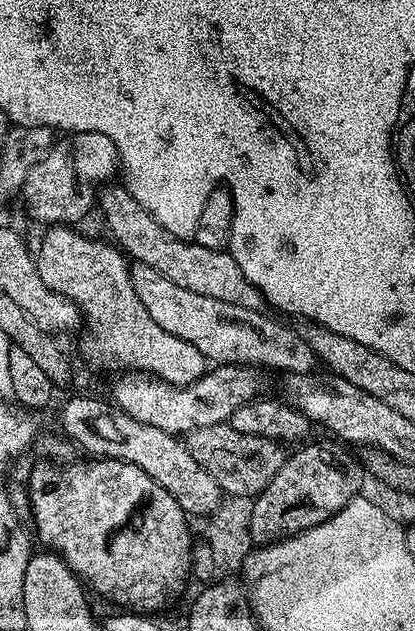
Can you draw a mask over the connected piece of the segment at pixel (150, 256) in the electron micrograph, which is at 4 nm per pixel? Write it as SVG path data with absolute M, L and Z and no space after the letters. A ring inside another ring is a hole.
M127 188L107 190L103 191L105 194L101 198L99 195L98 210L100 206L104 226L112 233L111 241L132 262L150 264L154 272L162 272L162 276L166 276L166 280L174 280L178 288L190 288L190 292L238 304L242 308L259 311L265 309L264 295L257 286L250 284L250 280L246 280L242 268L227 249L213 248L196 240L176 238L170 232L166 232L166 228L157 224L154 216L150 216L150 212L146 212L146 208L142 208L142 204L134 200L134 196Z

